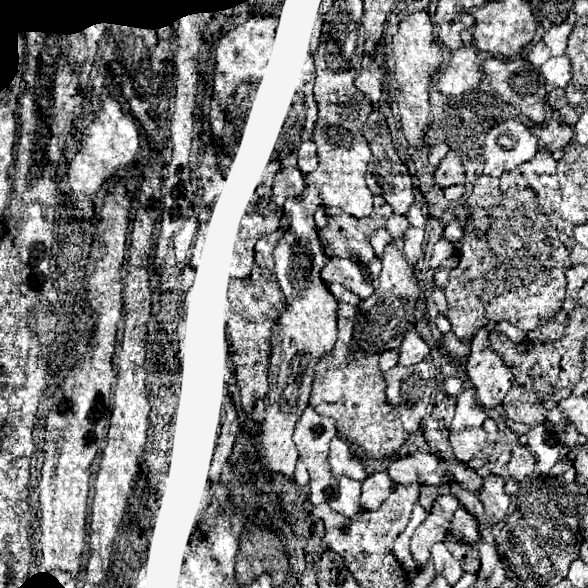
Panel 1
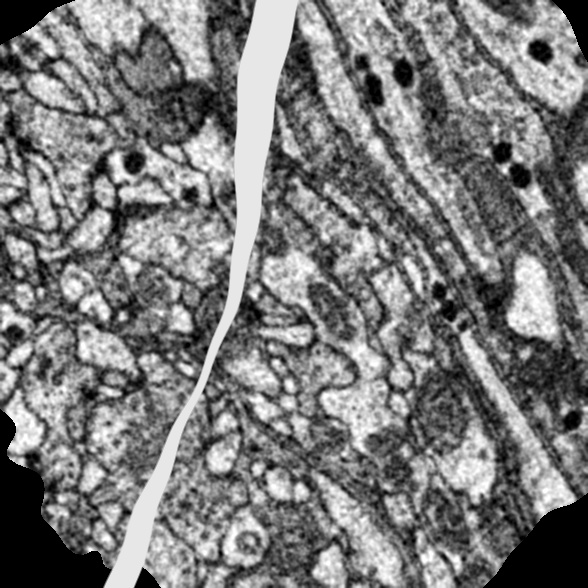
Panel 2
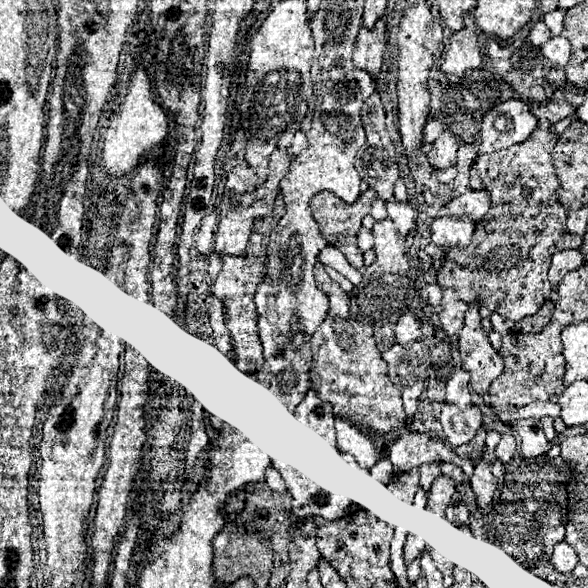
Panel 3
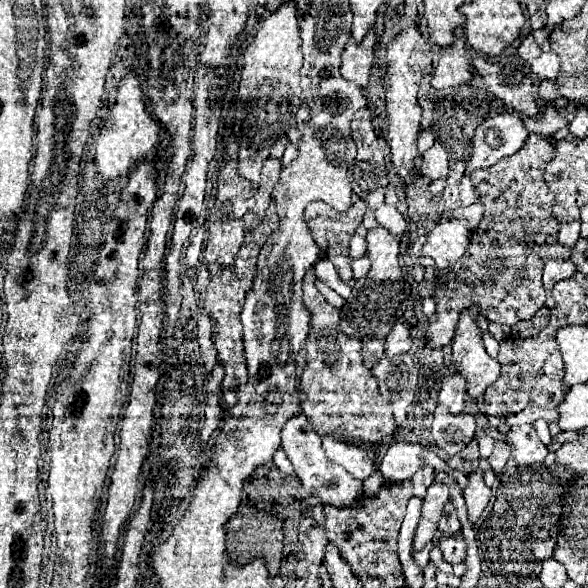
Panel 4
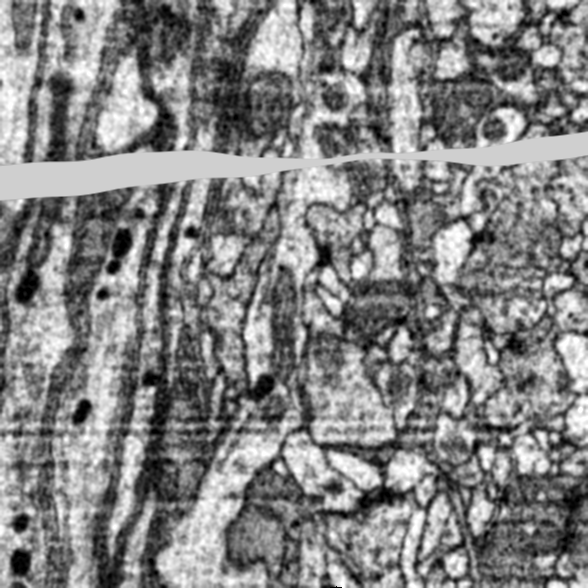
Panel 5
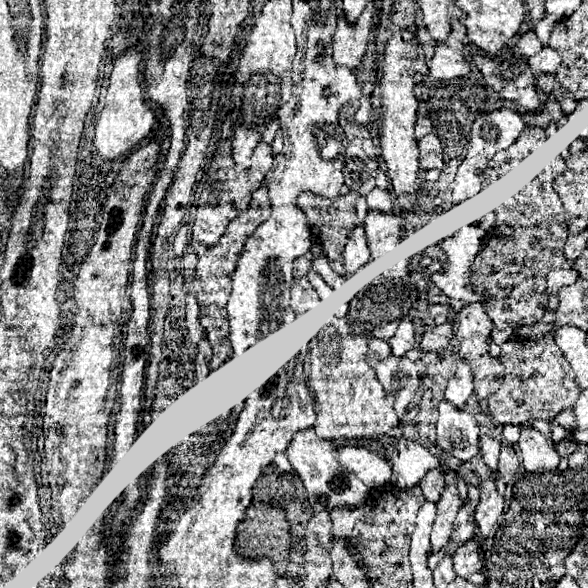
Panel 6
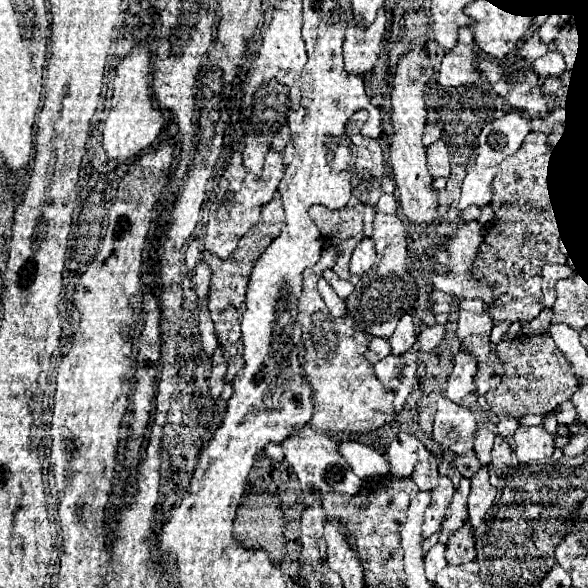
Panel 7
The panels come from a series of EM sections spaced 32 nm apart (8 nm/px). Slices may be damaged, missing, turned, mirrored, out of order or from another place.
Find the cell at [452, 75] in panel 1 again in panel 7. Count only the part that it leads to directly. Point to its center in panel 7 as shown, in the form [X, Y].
[457, 70]

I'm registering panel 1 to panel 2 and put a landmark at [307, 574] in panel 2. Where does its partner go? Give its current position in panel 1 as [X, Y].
[484, 83]

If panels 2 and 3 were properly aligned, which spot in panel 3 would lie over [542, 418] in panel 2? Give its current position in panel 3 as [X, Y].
[195, 34]

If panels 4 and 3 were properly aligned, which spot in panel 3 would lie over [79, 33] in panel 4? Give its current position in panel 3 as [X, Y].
[90, 20]

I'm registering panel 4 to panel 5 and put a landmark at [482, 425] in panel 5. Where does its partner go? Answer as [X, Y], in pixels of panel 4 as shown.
[481, 415]

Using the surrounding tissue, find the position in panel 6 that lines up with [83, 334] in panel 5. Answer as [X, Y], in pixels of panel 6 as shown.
[75, 315]

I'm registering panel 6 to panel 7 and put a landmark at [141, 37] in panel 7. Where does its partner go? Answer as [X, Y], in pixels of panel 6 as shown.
[136, 31]

